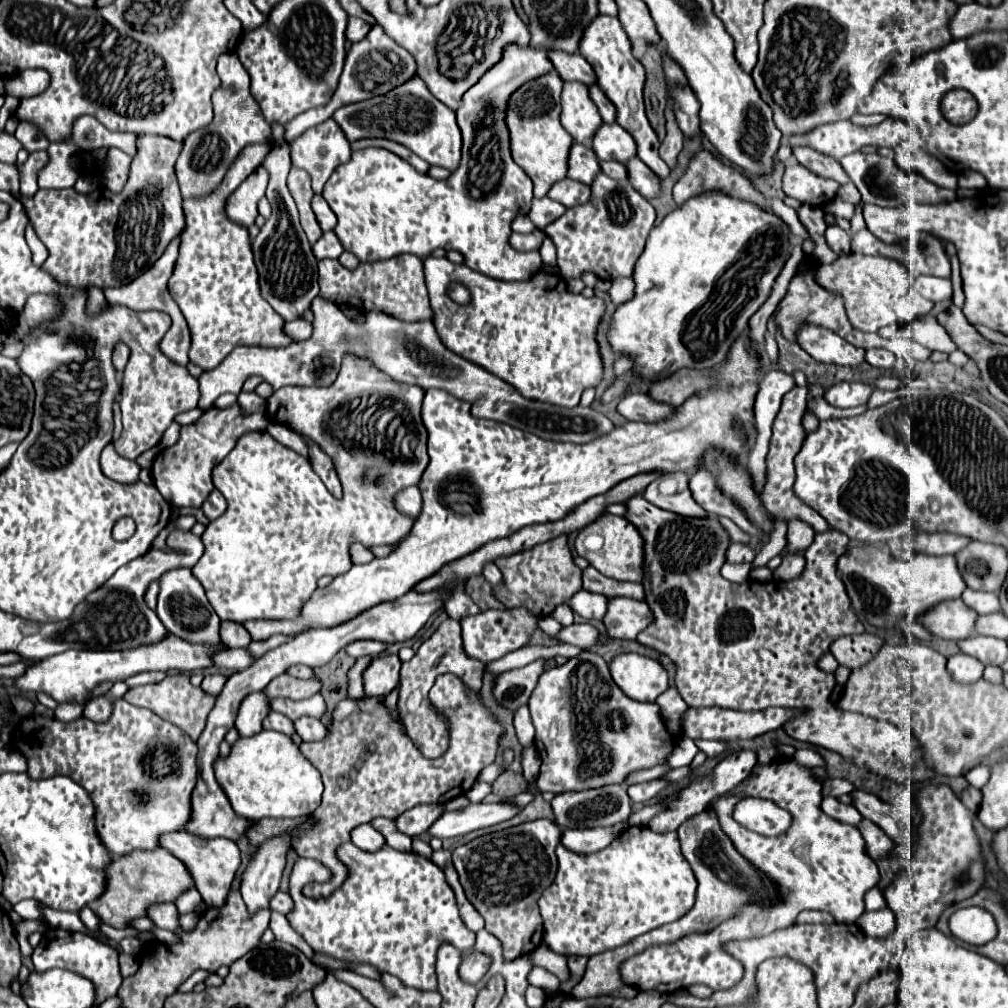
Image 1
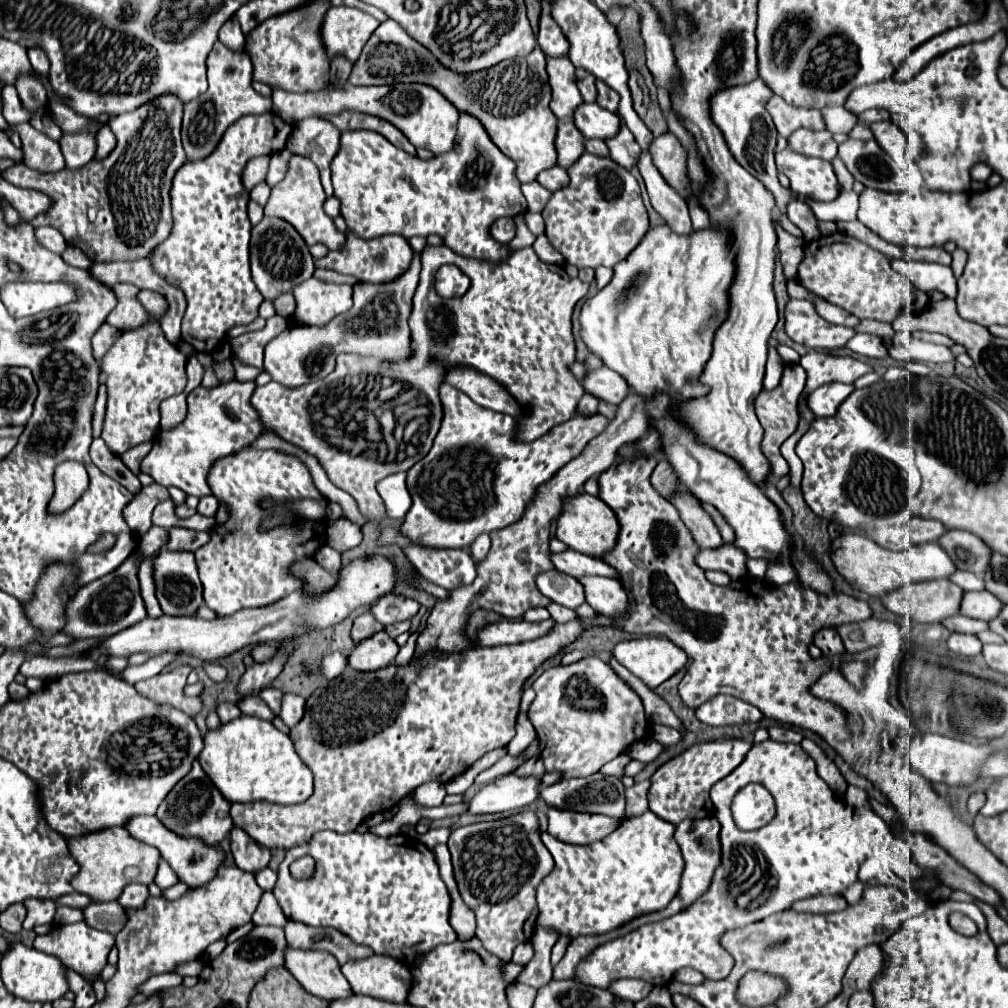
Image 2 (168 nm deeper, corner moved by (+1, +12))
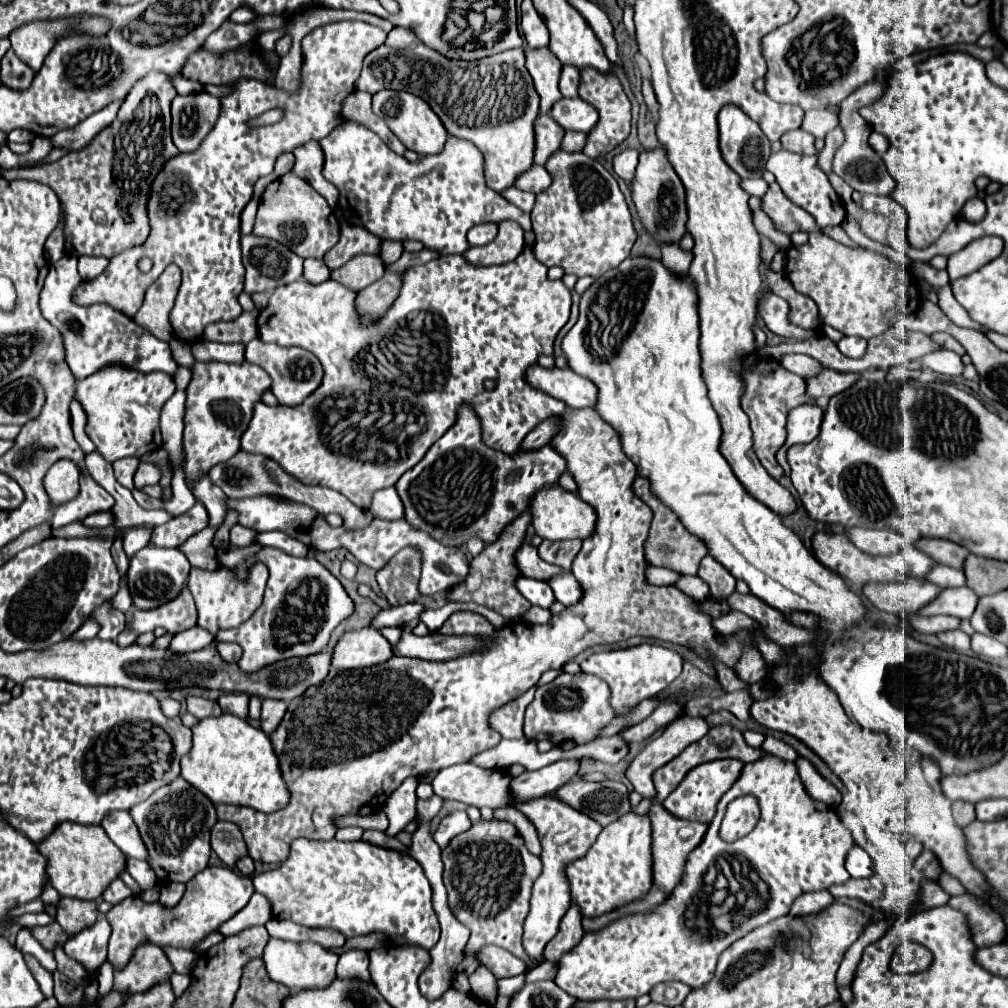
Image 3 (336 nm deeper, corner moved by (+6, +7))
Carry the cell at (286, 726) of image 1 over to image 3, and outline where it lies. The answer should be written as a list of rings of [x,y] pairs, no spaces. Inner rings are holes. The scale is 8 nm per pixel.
[[[223,694],[217,698],[223,712],[235,714],[243,720],[249,718],[249,696],[247,694]]]

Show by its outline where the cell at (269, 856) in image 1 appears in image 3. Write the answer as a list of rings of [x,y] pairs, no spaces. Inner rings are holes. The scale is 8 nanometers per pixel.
[[[217,822],[211,830],[211,848],[219,856],[219,860],[227,866],[235,866],[241,858],[245,858],[247,844],[241,836],[241,830],[233,822]]]

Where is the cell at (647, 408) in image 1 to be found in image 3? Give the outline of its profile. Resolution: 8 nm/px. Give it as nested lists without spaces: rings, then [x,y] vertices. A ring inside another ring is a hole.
[[[529,368],[527,370],[529,384],[535,388],[555,396],[557,400],[563,400],[569,408],[587,408],[597,404],[599,388],[585,376],[573,372],[573,370],[561,370],[561,368]]]

